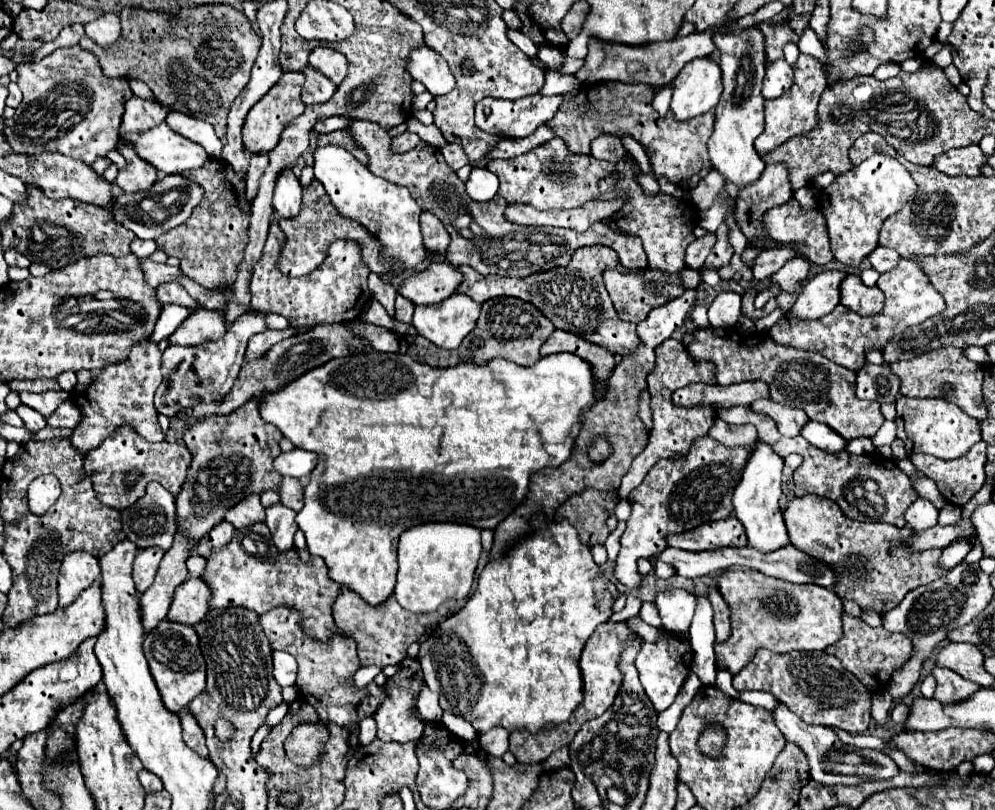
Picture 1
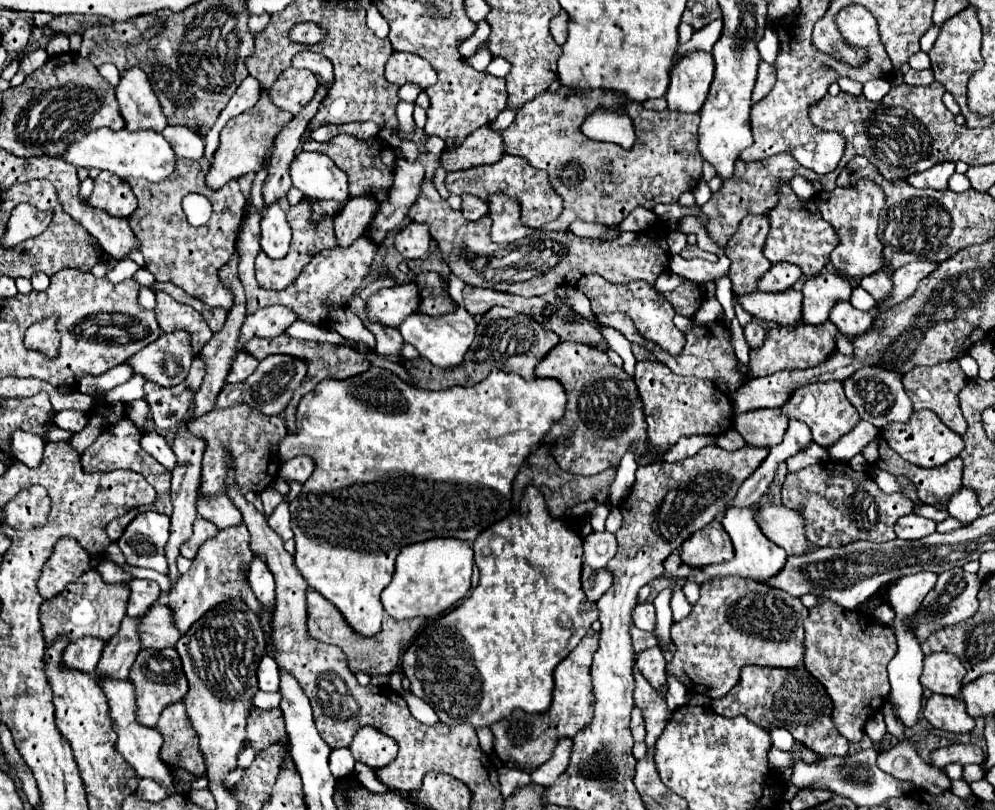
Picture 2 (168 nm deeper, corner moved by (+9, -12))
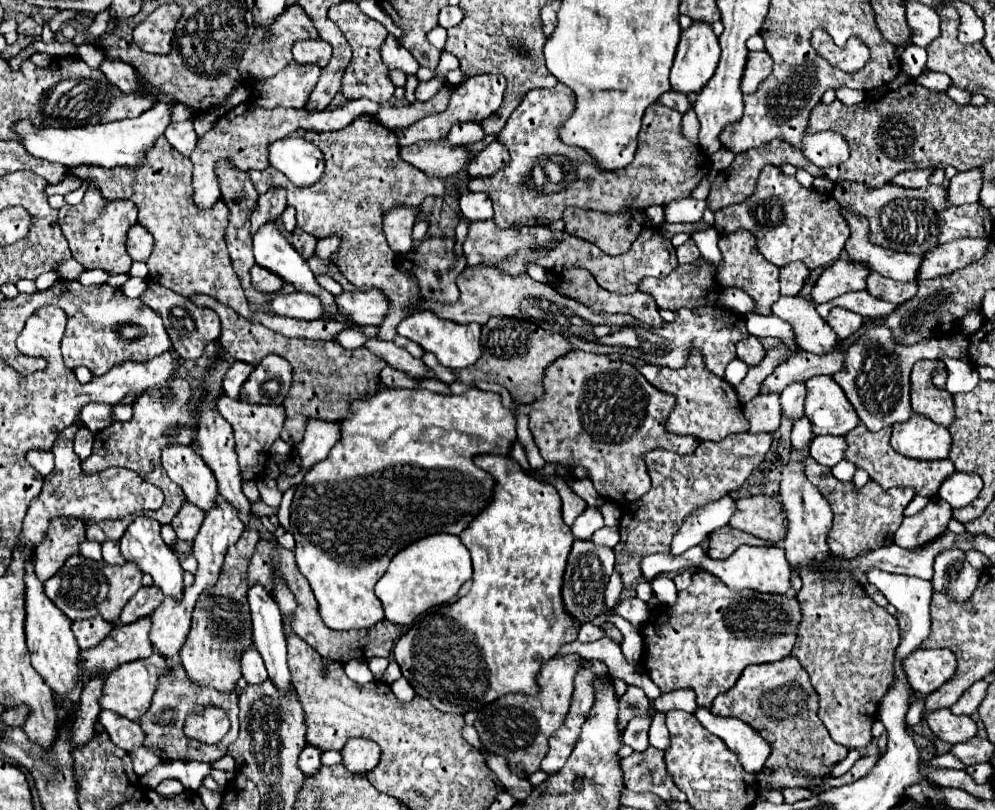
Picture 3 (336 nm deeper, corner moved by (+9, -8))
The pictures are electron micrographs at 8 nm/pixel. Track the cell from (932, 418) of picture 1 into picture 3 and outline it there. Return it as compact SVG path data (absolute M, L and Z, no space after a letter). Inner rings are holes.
M914 412L908 422L892 426L890 444L898 454L908 458L942 460L948 458L952 436L948 428Z

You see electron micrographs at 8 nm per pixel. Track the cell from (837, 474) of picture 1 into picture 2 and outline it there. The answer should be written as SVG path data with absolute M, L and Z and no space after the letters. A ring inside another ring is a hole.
M838 462L814 464L798 472L788 472L782 484L782 504L802 514L806 536L812 546L830 548L840 548L856 540L894 540L896 520L914 512L914 504L904 494L884 494L868 474L856 472L848 464Z

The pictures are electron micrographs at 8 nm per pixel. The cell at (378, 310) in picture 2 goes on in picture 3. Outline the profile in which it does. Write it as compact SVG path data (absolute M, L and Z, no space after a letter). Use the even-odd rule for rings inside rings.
M378 288L368 292L344 292L336 298L340 310L348 314L360 326L380 326L390 310L390 300Z

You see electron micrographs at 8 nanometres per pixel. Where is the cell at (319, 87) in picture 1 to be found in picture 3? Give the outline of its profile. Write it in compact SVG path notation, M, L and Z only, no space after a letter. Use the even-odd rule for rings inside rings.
M288 64L282 72L254 86L254 102L262 108L304 108L320 76L320 68Z

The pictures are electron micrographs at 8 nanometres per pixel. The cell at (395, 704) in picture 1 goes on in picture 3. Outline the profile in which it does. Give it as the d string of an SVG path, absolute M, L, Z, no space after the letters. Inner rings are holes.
M352 738L342 748L342 758L350 772L366 774L380 762L380 746L368 738Z

